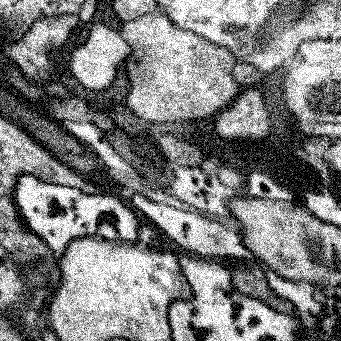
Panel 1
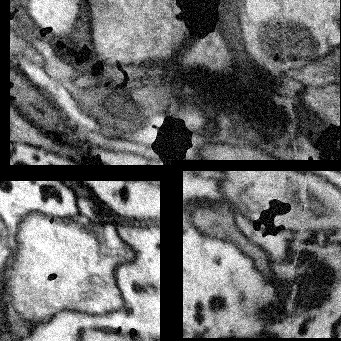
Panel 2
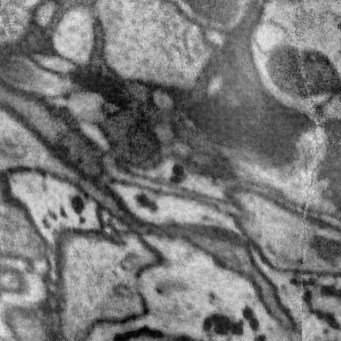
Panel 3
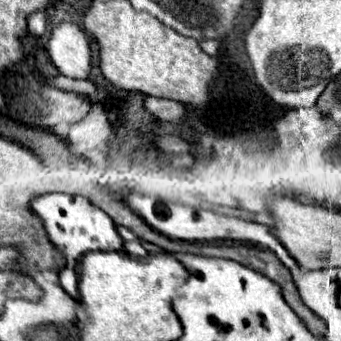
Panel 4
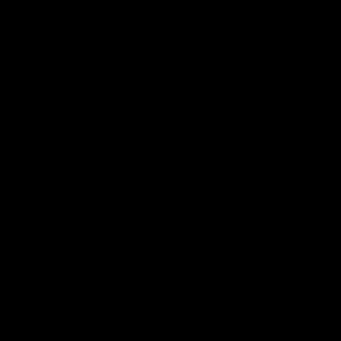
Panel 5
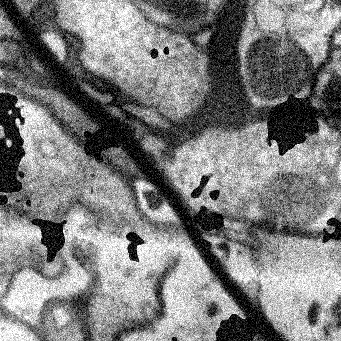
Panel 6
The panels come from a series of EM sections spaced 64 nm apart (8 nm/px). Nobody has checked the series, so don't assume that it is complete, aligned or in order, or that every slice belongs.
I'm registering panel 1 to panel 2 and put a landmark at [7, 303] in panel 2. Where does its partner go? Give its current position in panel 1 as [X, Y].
[50, 335]

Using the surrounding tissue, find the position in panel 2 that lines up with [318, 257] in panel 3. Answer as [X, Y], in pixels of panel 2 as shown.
[318, 218]

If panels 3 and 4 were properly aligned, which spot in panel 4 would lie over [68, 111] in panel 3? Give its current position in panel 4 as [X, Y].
[68, 137]

